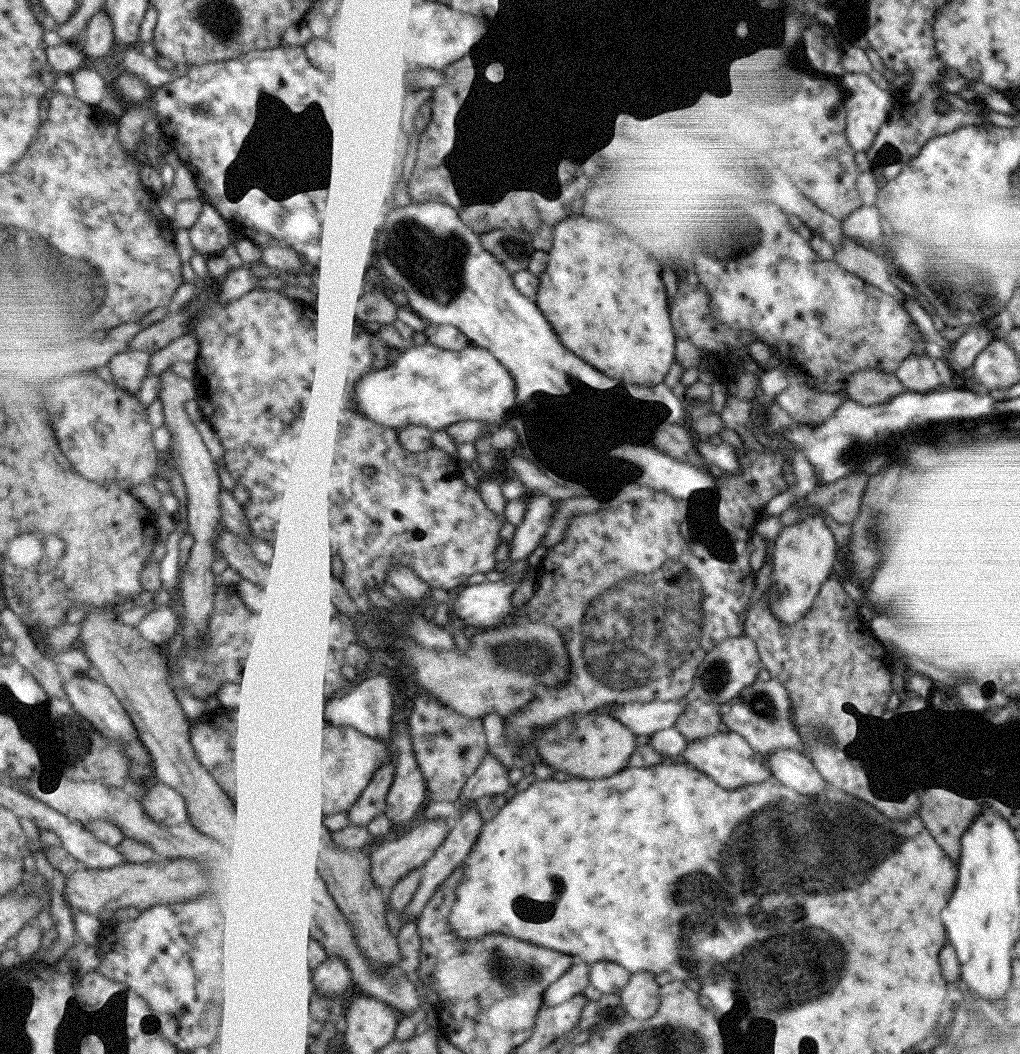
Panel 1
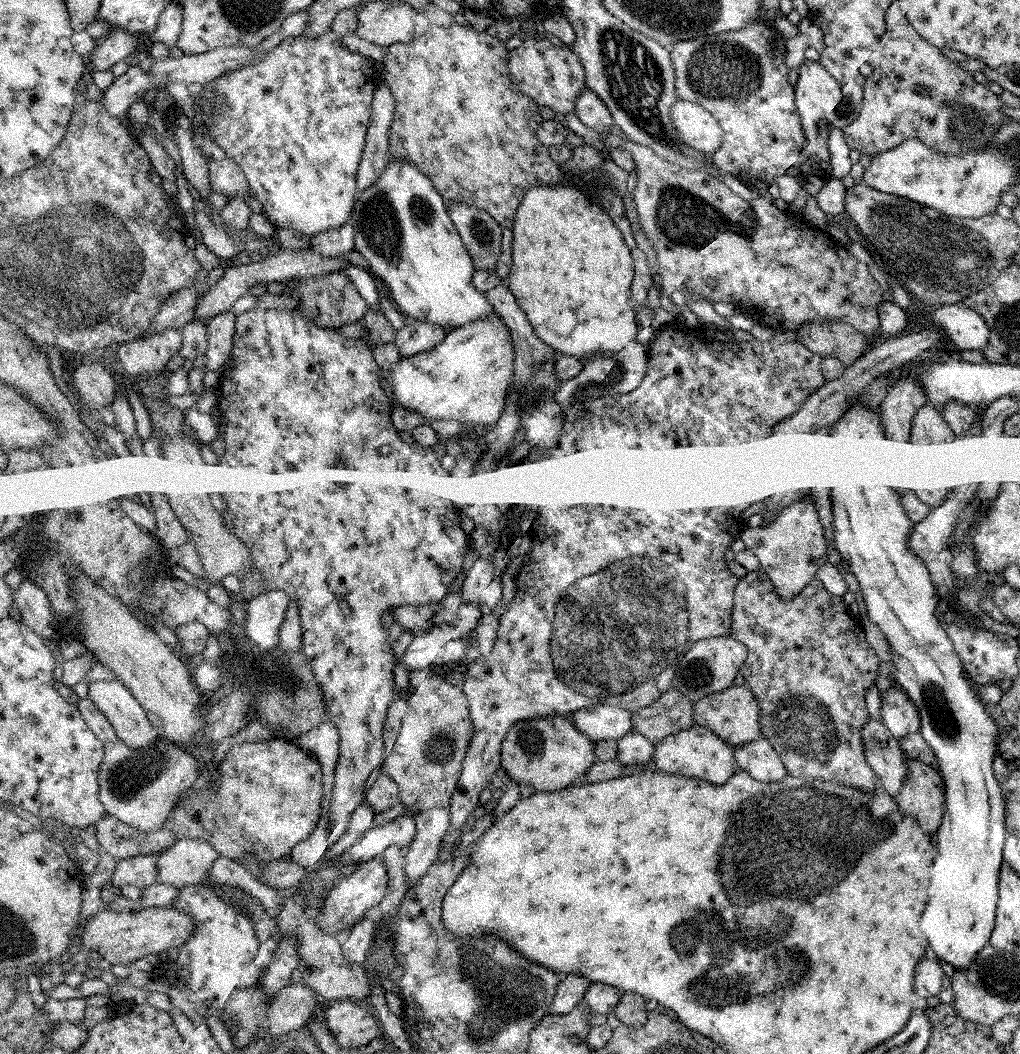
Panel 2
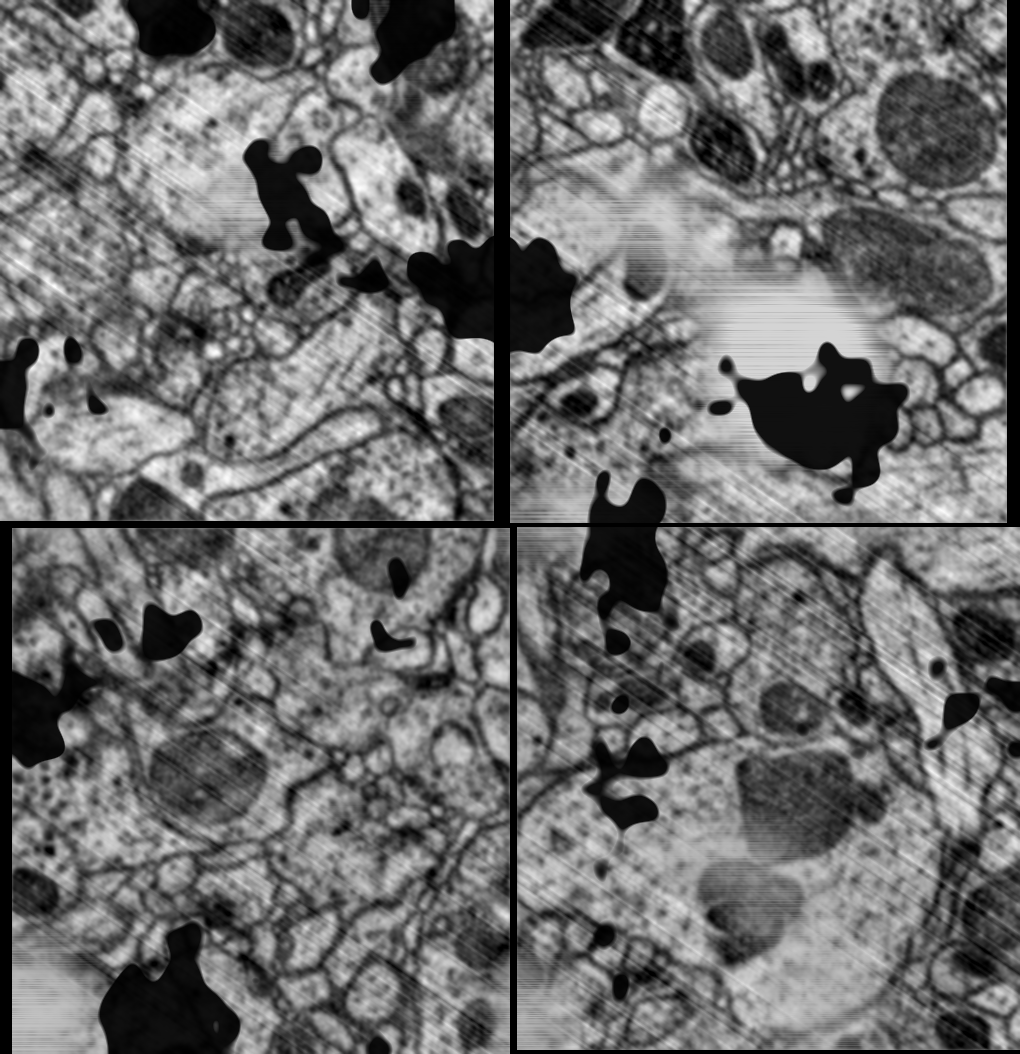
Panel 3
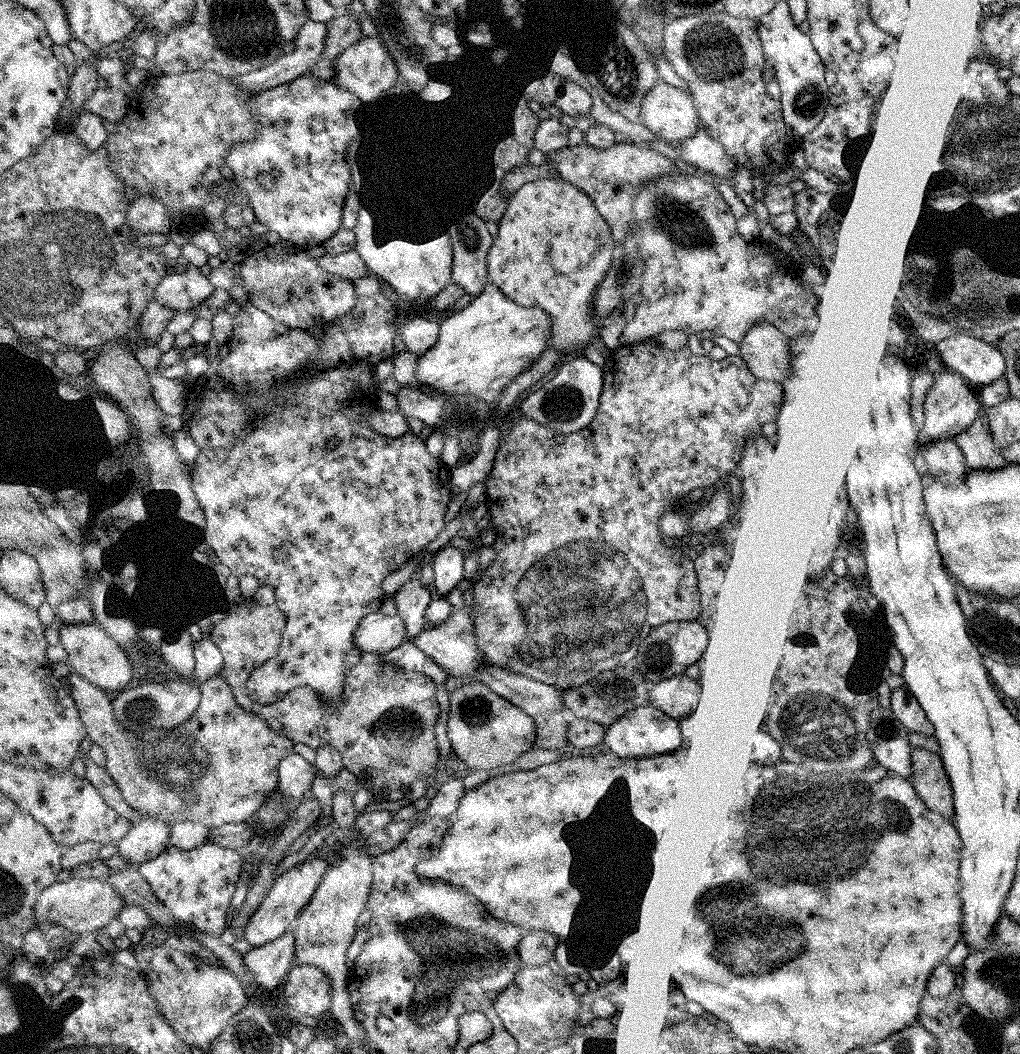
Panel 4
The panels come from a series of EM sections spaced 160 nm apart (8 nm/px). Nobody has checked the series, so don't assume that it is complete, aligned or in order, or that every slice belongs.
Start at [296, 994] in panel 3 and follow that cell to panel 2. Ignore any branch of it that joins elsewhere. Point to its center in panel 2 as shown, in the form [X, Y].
[356, 950]

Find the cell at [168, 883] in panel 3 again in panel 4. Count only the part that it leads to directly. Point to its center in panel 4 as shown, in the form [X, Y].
[149, 840]

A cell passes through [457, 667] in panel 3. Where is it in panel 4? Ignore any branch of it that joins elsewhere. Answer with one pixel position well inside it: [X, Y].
[412, 599]

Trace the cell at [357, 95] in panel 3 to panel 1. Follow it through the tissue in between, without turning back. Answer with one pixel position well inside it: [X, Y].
[432, 36]

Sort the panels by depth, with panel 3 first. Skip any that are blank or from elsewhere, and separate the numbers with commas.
3, 4, 2, 1

